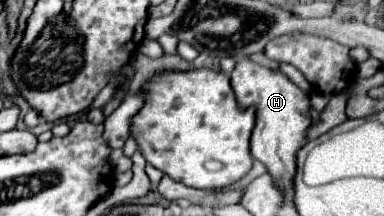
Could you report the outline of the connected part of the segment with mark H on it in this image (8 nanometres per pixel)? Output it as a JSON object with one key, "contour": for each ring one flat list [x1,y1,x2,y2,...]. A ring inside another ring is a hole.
{"contour":[[246,57,238,59,234,71,230,73,230,81,236,93,238,107,256,109,256,125,250,137,252,155,268,167,268,173,280,187,292,191,292,179,296,173,296,151,306,143,306,131,312,125,308,115,308,93,300,91,284,73,274,73,262,65,248,61]]}

